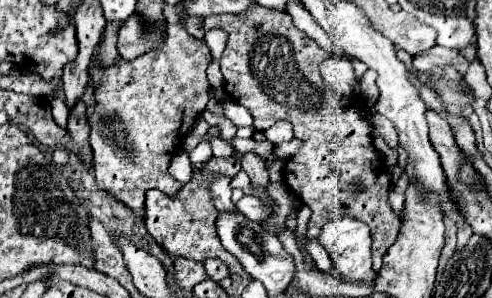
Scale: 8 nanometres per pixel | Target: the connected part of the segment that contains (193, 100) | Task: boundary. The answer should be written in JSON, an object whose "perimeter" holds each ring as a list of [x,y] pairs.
{"perimeter":[[[175,22],[167,25],[167,40],[153,52],[147,52],[133,62],[127,62],[119,58],[115,66],[109,66],[105,70],[91,68],[91,80],[97,86],[95,98],[97,108],[93,116],[89,118],[91,124],[91,148],[93,148],[93,166],[95,166],[95,178],[97,186],[111,194],[115,200],[123,202],[131,212],[143,216],[143,204],[145,204],[145,192],[149,188],[159,188],[165,194],[173,194],[181,188],[181,182],[177,182],[169,172],[169,160],[175,152],[181,150],[183,138],[187,136],[189,128],[193,126],[195,118],[205,110],[209,96],[207,96],[207,76],[205,70],[209,66],[211,54],[203,40],[193,38],[185,30],[183,22]]]}

